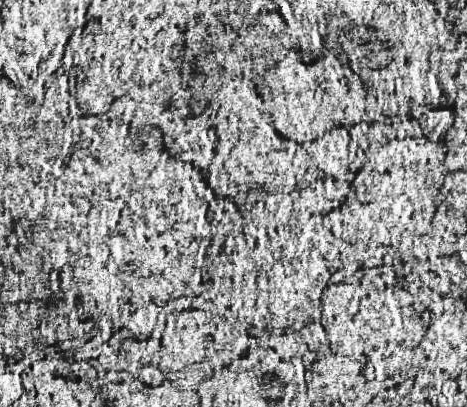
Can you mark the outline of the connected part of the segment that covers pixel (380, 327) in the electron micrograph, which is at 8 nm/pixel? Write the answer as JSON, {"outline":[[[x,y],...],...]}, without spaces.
{"outline":[[[338,282],[330,284],[320,294],[322,304],[322,322],[328,330],[328,338],[334,346],[334,354],[340,356],[364,356],[366,368],[364,378],[368,380],[384,380],[402,370],[402,366],[408,362],[420,332],[420,316],[412,308],[412,294],[402,288],[400,284],[386,286],[386,288],[374,288],[366,282]]]}

